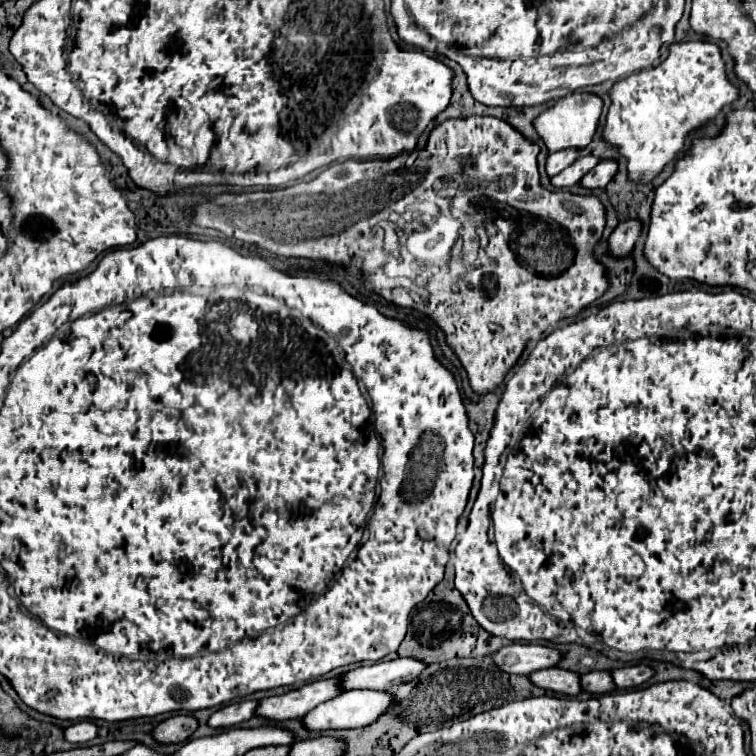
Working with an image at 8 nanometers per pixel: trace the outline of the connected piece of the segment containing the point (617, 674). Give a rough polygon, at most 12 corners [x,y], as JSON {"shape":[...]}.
{"shape":[[631,665],[611,671],[617,689],[637,687],[651,679],[653,669]]}

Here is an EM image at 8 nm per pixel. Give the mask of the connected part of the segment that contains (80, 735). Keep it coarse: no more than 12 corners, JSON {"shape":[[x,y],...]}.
{"shape":[[81,721],[65,729],[69,743],[85,743],[97,737],[97,727]]}

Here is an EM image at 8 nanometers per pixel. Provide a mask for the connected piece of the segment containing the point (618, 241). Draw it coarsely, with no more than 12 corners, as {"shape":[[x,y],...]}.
{"shape":[[629,219],[609,237],[609,255],[627,257],[641,235]]}

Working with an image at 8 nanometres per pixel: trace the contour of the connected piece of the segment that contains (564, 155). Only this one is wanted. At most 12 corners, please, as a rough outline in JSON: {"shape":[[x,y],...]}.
{"shape":[[577,149],[551,153],[545,163],[549,177],[577,159]]}

